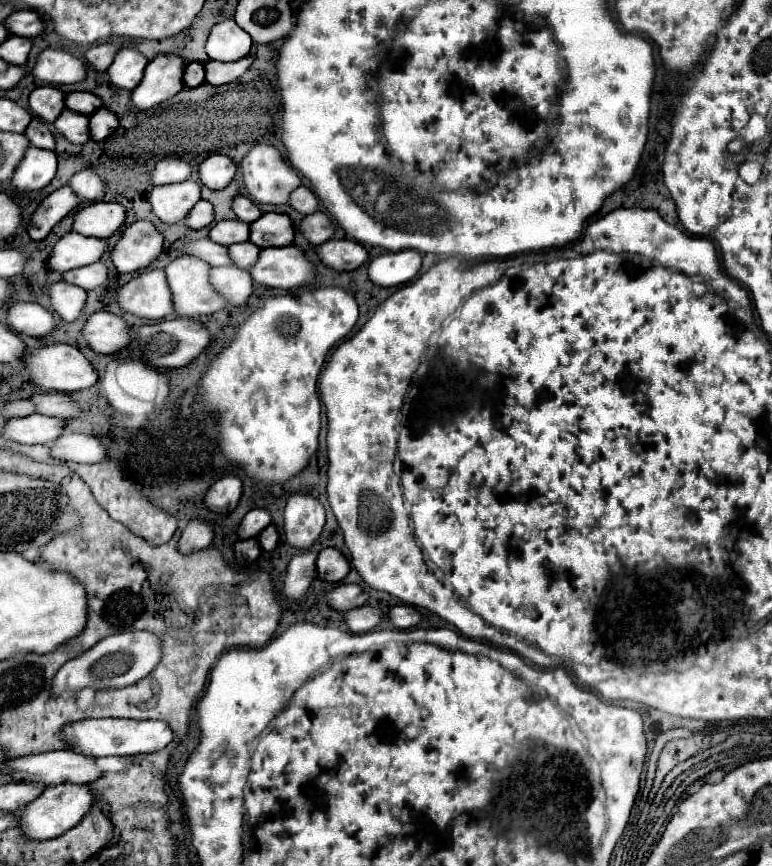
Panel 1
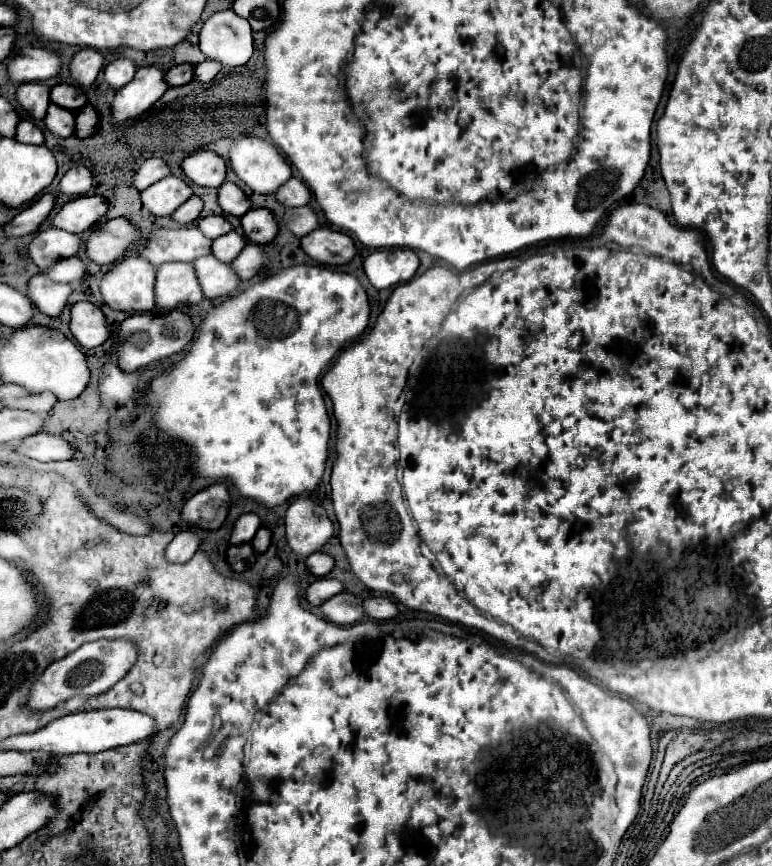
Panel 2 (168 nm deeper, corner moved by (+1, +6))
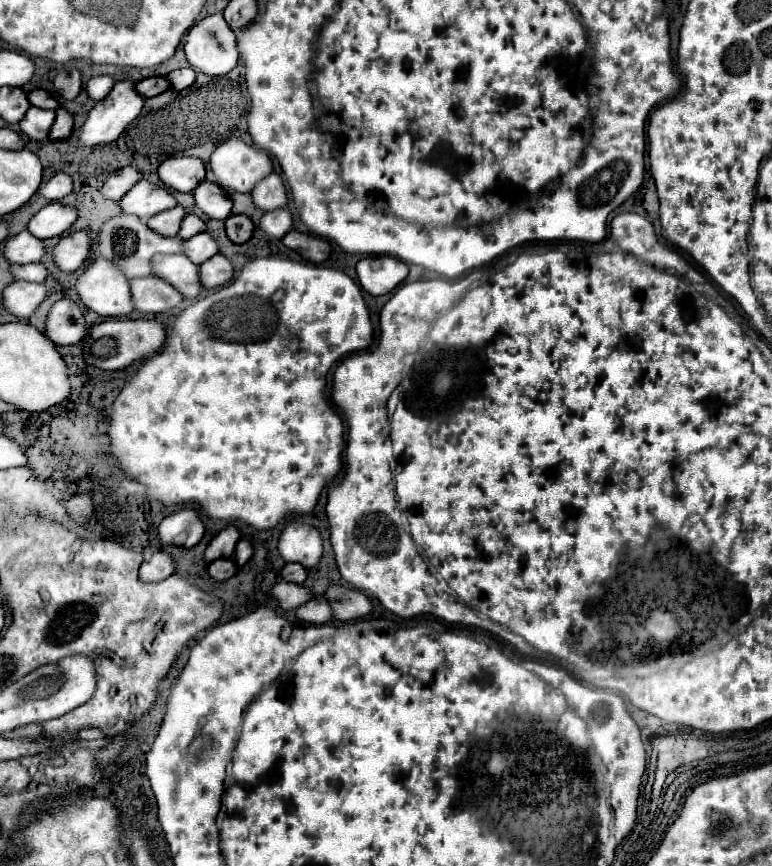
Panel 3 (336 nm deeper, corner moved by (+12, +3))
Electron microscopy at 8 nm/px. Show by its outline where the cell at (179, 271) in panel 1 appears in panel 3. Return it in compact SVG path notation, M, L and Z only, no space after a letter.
M156 275L132 279L130 291L134 309L140 313L162 313L174 309L182 301L182 295L170 283L156 279Z

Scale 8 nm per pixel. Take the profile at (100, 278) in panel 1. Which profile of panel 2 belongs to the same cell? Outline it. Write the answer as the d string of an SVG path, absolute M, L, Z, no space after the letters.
M73 256L67 260L59 260L59 264L53 264L45 274L51 276L55 282L81 282L87 272L87 266L81 258Z

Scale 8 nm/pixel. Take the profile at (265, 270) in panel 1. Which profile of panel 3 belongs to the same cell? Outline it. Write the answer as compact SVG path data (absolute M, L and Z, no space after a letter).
M218 253L200 265L200 283L206 289L220 287L232 279L232 271L232 263Z

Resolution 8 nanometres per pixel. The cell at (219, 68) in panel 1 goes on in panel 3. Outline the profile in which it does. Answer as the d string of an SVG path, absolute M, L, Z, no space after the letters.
M188 67L188 69L176 69L176 71L168 73L166 79L168 79L168 83L170 83L170 87L174 91L182 91L182 89L186 89L186 87L190 87L194 83L196 73L194 73L192 67Z

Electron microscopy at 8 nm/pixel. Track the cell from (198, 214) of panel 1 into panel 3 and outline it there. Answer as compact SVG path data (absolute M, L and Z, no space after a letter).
M174 207L174 209L162 211L162 213L152 215L152 217L148 219L148 227L150 227L152 231L164 235L164 237L176 237L184 215L186 215L186 211L184 211L182 207Z

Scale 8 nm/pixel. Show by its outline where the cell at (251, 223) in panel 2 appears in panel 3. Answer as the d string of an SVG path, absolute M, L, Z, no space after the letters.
M230 215L226 219L226 235L232 243L246 243L252 237L254 223L246 215Z

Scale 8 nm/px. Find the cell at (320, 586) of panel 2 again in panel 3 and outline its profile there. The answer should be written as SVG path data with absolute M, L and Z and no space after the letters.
M276 583L272 589L270 589L270 595L276 599L276 603L280 605L280 609L284 611L290 611L290 609L296 609L300 605L304 605L312 595L306 587L302 585L292 585L292 583Z

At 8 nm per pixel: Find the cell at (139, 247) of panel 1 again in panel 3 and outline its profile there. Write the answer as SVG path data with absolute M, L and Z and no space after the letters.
M88 231L62 235L52 249L52 261L58 265L58 269L72 273L86 261L88 251L90 251Z

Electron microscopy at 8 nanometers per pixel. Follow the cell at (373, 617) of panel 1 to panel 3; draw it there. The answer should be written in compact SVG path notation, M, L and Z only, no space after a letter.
M322 595L312 597L308 603L298 607L294 611L294 615L304 623L314 623L314 625L322 625L322 623L328 623L332 619L332 613L328 611L328 601Z

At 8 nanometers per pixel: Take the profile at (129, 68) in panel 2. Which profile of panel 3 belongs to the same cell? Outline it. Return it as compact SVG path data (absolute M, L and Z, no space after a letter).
M100 75L100 77L92 77L88 83L86 83L86 93L90 99L94 101L102 101L110 89L114 85L114 79L108 77L108 75Z

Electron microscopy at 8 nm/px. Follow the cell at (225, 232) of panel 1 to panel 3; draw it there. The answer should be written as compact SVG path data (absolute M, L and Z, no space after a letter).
M186 215L178 235L180 235L180 239L188 239L188 237L200 233L200 231L206 231L206 223L198 215Z

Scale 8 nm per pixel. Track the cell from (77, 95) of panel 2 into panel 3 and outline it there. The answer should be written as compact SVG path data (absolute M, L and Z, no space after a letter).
M34 89L28 93L28 101L40 109L58 109L58 101L44 89Z

